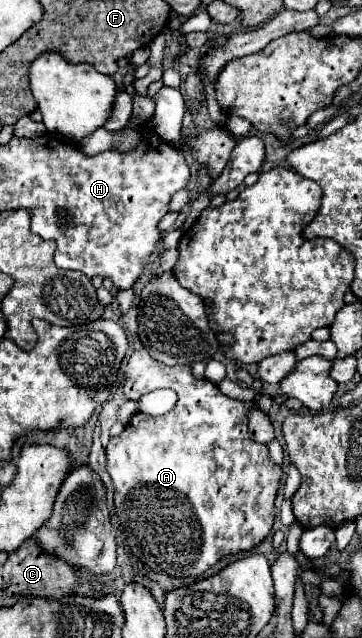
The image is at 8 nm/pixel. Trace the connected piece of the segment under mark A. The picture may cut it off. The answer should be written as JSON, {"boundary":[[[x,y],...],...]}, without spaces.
{"boundary":[[[145,348],[141,350],[135,350],[129,358],[129,364],[127,364],[127,380],[125,380],[125,386],[123,386],[123,392],[127,398],[141,398],[143,394],[147,392],[153,392],[157,388],[171,388],[177,392],[179,400],[177,400],[177,406],[173,410],[169,410],[167,414],[163,416],[149,416],[149,414],[135,414],[131,418],[131,422],[125,426],[125,430],[119,434],[119,436],[113,436],[105,448],[105,456],[107,456],[107,472],[113,480],[113,488],[115,488],[115,512],[117,512],[117,518],[119,518],[119,524],[121,524],[121,530],[123,534],[127,536],[127,548],[131,550],[131,554],[151,572],[161,572],[161,574],[169,574],[169,576],[175,576],[175,578],[197,578],[197,576],[203,576],[209,568],[213,568],[221,558],[229,556],[229,554],[239,554],[239,552],[249,552],[253,550],[257,544],[261,544],[267,534],[271,532],[273,528],[273,520],[275,520],[275,496],[277,496],[277,490],[281,486],[281,476],[283,476],[283,470],[281,466],[275,466],[271,462],[271,456],[269,456],[269,450],[265,444],[257,444],[249,438],[247,434],[247,416],[251,412],[251,408],[255,406],[253,402],[243,402],[243,400],[235,400],[235,398],[229,398],[225,396],[217,384],[205,380],[205,378],[195,378],[191,374],[191,368],[189,366],[165,366],[161,362],[157,362],[155,358],[149,356],[149,352]]]}

